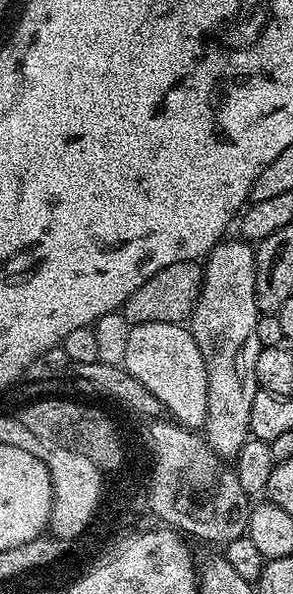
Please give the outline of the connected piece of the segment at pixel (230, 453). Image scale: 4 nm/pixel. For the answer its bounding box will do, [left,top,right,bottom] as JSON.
[190,240,261,460]

